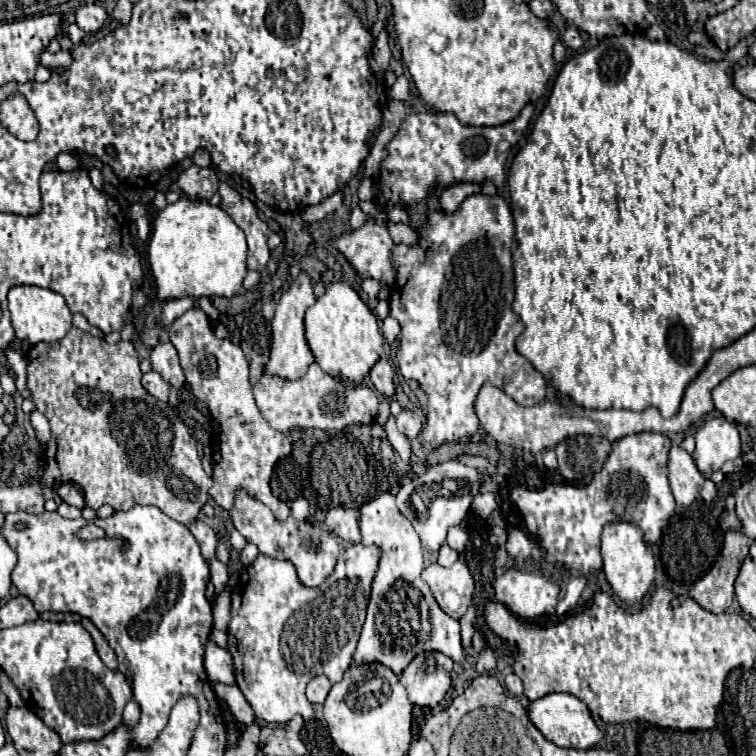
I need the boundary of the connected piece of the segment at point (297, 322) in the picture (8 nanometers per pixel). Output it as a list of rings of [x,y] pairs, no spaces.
[[[302,272],[296,282],[288,288],[288,292],[280,298],[274,320],[272,320],[272,346],[270,346],[270,358],[264,364],[264,372],[270,376],[280,376],[286,380],[300,380],[308,366],[314,362],[314,354],[308,348],[306,336],[304,336],[304,312],[308,306],[316,302],[310,276]]]

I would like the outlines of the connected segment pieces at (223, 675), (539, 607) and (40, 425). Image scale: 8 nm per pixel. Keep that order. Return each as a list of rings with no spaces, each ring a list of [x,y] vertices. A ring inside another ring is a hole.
[[[208,636],[208,642],[204,646],[204,668],[210,678],[210,682],[222,682],[222,684],[234,684],[234,666],[232,656],[228,650],[220,648],[212,636]]]
[[[510,568],[494,580],[494,596],[496,596],[496,602],[504,604],[514,616],[522,620],[534,620],[542,614],[554,612],[556,602],[558,602],[558,586],[544,572],[538,572],[538,570],[528,572],[528,570]]]
[[[34,410],[30,414],[30,420],[32,420],[32,426],[36,430],[36,436],[38,436],[40,444],[46,444],[50,440],[50,424],[48,424],[48,420],[38,410]]]

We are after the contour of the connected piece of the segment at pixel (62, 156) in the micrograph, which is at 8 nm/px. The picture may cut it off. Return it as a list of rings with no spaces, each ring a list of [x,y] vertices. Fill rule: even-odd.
[[[60,152],[58,158],[56,158],[56,164],[58,164],[60,170],[66,170],[66,172],[78,168],[78,160],[76,160],[76,156],[70,154],[70,152]]]

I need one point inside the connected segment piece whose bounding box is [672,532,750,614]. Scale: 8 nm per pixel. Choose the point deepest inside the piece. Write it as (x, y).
(714, 591)

